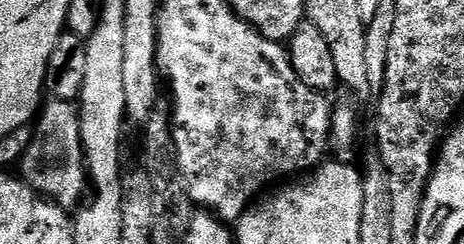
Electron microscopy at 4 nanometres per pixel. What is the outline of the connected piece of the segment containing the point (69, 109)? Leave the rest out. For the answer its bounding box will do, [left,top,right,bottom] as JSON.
[21,100,89,211]

